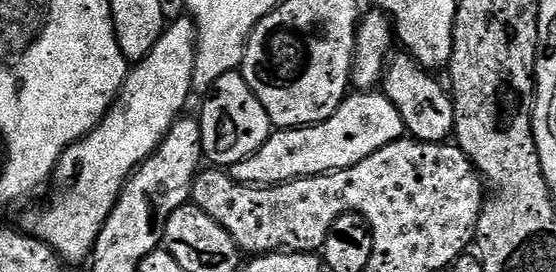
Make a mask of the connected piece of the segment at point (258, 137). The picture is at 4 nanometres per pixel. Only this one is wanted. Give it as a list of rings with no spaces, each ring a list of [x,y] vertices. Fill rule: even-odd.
[[[241,71],[229,72],[212,86],[202,104],[202,154],[211,165],[229,166],[248,158],[270,136],[272,125],[268,118],[268,110],[260,106],[260,98],[252,94],[248,82]]]

